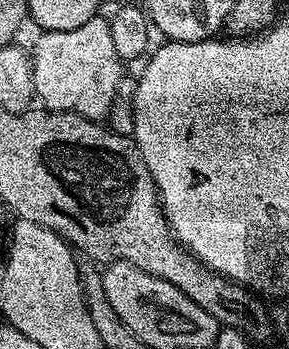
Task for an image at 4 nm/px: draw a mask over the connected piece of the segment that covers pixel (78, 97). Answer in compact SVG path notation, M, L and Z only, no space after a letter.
M98 17L87 21L87 25L79 25L79 29L67 29L66 31L41 31L38 34L37 44L31 50L31 62L33 64L33 89L38 100L42 99L44 106L50 111L71 111L74 115L82 115L84 119L94 121L104 120L104 115L108 113L109 106L113 103L113 98L117 95L117 86L121 83L121 67L123 61L119 53L115 53L115 44L111 42L111 29L109 28L109 19Z

